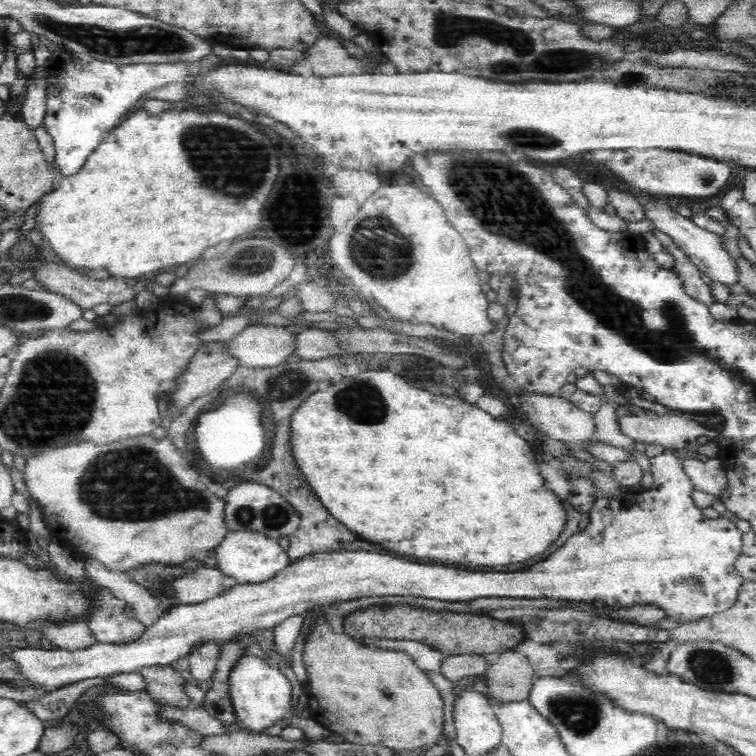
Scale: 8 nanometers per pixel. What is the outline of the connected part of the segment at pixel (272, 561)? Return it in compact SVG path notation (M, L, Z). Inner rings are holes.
M252 529L229 530L215 548L212 563L222 572L236 577L240 585L270 580L291 564L286 550L278 545L277 540L270 538L266 533Z

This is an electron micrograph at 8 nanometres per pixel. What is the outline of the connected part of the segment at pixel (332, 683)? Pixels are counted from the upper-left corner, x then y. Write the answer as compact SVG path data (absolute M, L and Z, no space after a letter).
M322 605L311 607L302 615L308 622L302 662L308 676L309 688L305 702L311 711L310 718L328 728L328 734L336 732L343 736L343 740L352 744L380 744L402 749L404 752L414 750L418 753L442 741L444 702L424 671L416 668L410 657L403 652L364 648L346 632L334 632L328 618L324 616L326 608L322 608Z

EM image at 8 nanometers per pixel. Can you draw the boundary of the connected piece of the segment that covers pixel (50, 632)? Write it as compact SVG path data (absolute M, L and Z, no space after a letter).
M64 624L64 626L46 626L44 635L60 649L66 651L86 650L97 642L88 624Z

